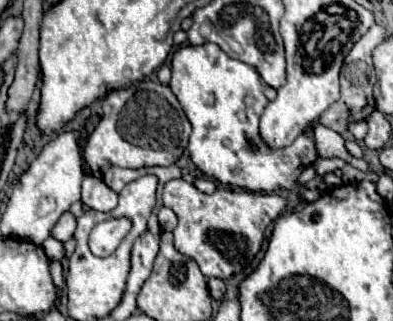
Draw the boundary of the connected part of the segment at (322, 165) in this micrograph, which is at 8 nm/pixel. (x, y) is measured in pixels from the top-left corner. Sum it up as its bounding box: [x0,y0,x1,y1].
[312,157,346,176]

